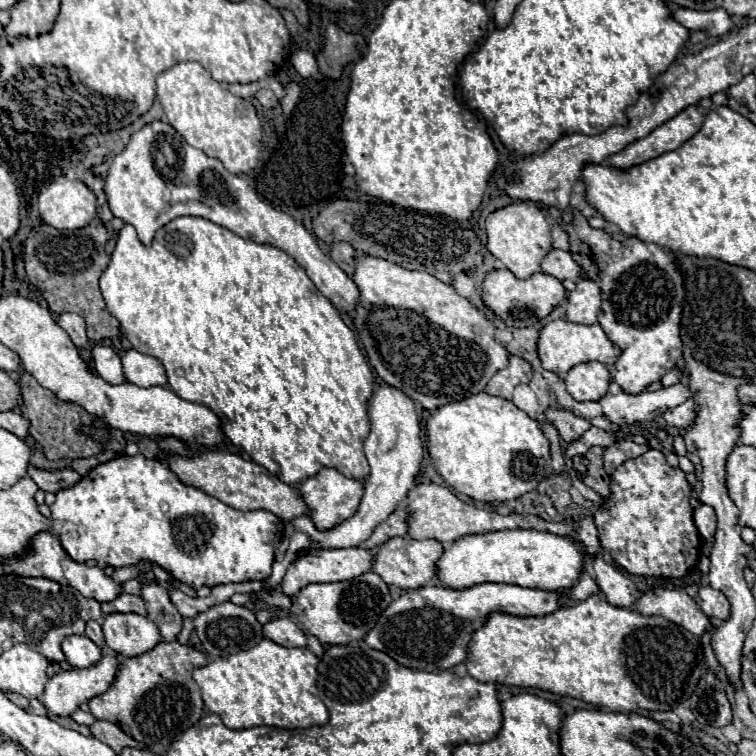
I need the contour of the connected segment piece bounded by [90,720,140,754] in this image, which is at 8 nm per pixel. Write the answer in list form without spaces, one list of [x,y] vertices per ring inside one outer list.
[[[94,720],[94,724],[90,724],[90,732],[96,740],[108,744],[116,754],[120,754],[124,746],[140,746],[136,740],[132,740],[128,734],[124,734],[118,724],[112,724],[106,720],[100,720],[100,722]]]

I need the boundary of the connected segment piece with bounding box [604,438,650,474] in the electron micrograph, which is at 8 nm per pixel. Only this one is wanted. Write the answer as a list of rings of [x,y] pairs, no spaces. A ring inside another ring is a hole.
[[[630,438],[614,442],[614,444],[608,446],[606,452],[604,452],[604,468],[606,468],[606,472],[612,474],[622,462],[626,462],[626,460],[630,460],[630,458],[636,458],[636,456],[642,456],[648,448],[650,448],[648,444],[638,446],[638,444],[634,444]]]

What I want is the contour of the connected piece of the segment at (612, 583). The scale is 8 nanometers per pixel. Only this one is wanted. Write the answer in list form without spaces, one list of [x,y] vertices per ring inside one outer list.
[[[600,556],[594,558],[594,574],[596,574],[596,582],[600,586],[602,596],[620,608],[632,608],[634,600],[640,596],[634,582],[630,578],[626,578],[620,570],[616,570],[614,566],[606,564]]]

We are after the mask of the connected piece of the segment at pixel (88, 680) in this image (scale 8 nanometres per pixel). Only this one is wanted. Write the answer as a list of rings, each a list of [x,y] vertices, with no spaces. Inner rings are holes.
[[[104,656],[92,668],[72,668],[70,672],[60,672],[52,676],[40,698],[50,718],[72,716],[82,702],[102,694],[112,684],[118,670],[118,660]]]

